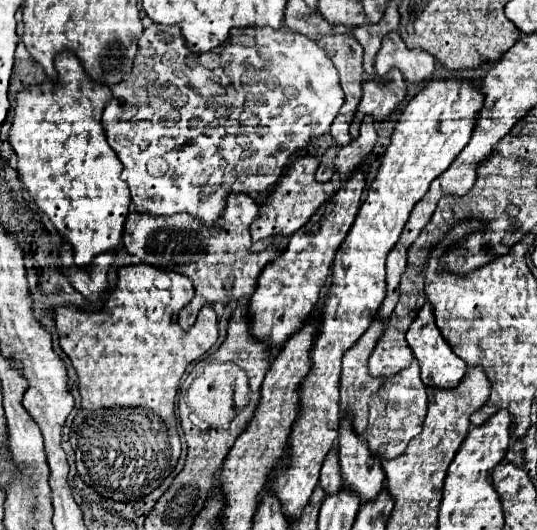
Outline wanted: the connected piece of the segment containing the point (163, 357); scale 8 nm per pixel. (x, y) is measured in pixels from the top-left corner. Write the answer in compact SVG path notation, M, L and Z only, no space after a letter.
M138 263L118 271L116 291L104 303L106 315L90 315L76 305L54 307L60 347L76 369L78 391L82 397L82 409L74 417L70 431L78 475L102 497L114 501L136 501L138 497L146 497L146 493L152 493L176 467L180 457L180 437L174 407L180 377L194 359L202 357L218 341L218 317L210 304L200 310L192 329L180 329L178 311L182 305L190 303L192 297L194 287L188 277Z

